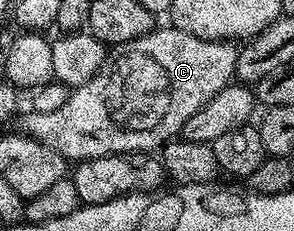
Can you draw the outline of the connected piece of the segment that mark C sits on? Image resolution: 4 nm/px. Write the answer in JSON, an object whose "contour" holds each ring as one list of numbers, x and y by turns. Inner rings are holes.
{"contour":[[172,25,158,26,143,37,135,37,135,41,109,47,95,77,74,88,62,107,52,113,28,110,20,119,18,128,75,163,101,156,158,150,180,134,193,113,205,107,211,97,232,82,236,76,238,50,238,44,233,41,200,39]]}

